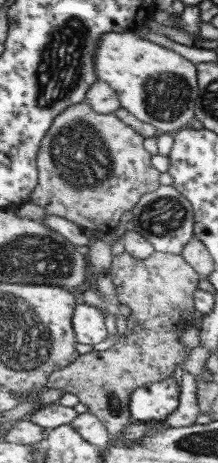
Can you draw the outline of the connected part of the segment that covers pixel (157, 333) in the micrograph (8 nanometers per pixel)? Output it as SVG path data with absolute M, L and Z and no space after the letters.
M128 251L113 256L112 266L104 272L115 284L117 297L121 304L128 306L131 314L126 318L126 330L121 337L105 351L92 352L80 355L70 366L53 372L48 387L77 394L81 403L85 404L91 413L94 413L108 429L110 437L118 439L124 429L128 428L131 415L131 396L140 387L152 382L162 382L170 378L176 370L176 366L185 366L190 358L193 348L182 344L182 334L188 330L191 321L184 318L186 312L194 314L197 308L195 305L195 292L200 288L201 274L188 261L179 254L155 253L142 259L134 258Z

